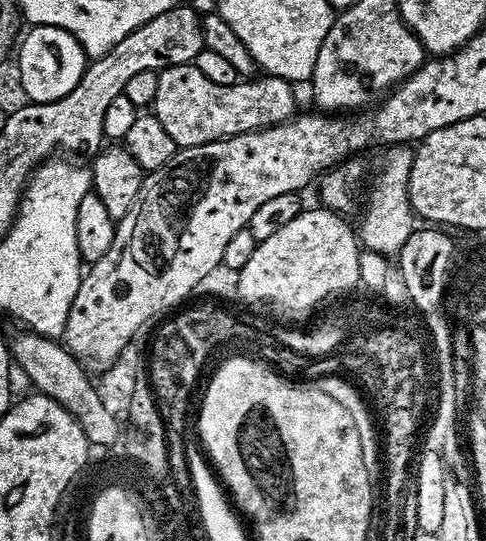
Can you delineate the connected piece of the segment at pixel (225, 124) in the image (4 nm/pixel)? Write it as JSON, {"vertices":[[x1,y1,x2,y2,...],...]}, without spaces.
{"vertices":[[189,62,158,71,158,76,153,113,157,120,161,120,161,128,173,136,179,148,209,144,245,132,280,126,297,114,296,87,285,79,261,76,263,78,240,80,232,86,222,86,213,84,213,80,209,80]]}

